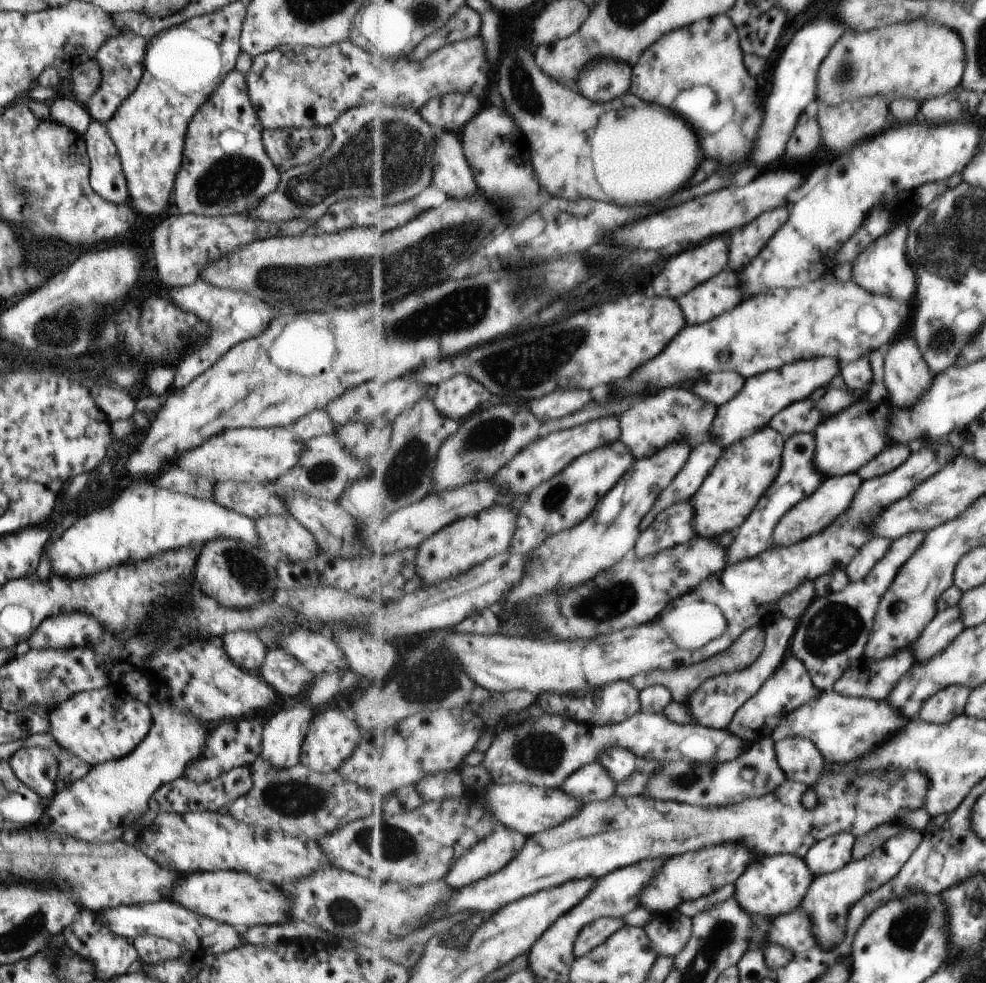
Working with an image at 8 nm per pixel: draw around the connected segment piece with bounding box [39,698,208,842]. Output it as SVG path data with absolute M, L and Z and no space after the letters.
M153 698L147 702L147 708L151 712L151 728L147 736L137 744L137 747L123 758L108 761L99 765L94 765L85 774L83 779L79 779L61 791L53 794L50 802L45 806L44 814L39 822L45 826L51 826L53 832L59 836L71 836L83 842L113 842L121 838L121 832L125 832L131 824L135 824L140 817L149 810L147 806L149 796L153 795L153 790L159 788L165 782L170 782L171 778L180 778L184 774L183 770L201 755L201 750L206 740L207 729L201 726L193 716L185 716L181 712L173 712L167 704L159 706Z

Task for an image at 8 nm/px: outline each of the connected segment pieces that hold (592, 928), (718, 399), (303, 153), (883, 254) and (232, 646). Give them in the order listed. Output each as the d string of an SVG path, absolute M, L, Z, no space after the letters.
M614 917L599 918L581 930L576 938L575 956L583 957L604 944L613 934L616 934L625 924L622 919Z
M723 371L701 376L691 390L707 402L720 407L732 401L744 389L746 382L747 379L737 372Z
M322 126L261 131L263 148L277 169L307 164L327 148L331 139L331 129Z
M907 226L893 228L880 236L867 250L864 250L854 261L851 278L870 293L888 296L907 304L917 296L919 280L911 262L907 262L907 244L909 230Z
M237 630L223 634L223 649L241 671L257 675L266 656L266 647L251 631Z

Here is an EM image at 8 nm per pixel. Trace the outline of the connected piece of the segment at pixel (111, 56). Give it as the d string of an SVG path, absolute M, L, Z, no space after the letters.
M117 32L107 39L98 49L94 59L100 68L100 85L86 102L85 109L91 120L104 124L119 105L135 90L144 67L144 38L134 32Z

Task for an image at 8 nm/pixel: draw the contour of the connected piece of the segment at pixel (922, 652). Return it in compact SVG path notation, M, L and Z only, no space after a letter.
M960 606L938 610L936 618L929 622L921 637L912 645L915 662L929 662L952 645L966 630Z

